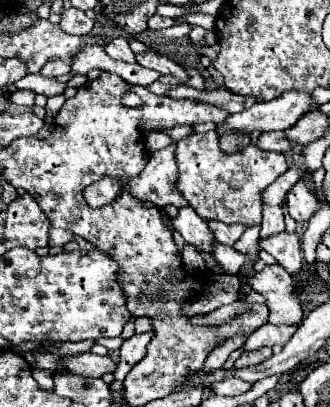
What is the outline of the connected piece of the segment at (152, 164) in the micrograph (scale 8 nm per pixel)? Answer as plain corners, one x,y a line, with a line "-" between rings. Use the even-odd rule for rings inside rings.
173,126
173,128
163,130
163,132
171,136
171,144
167,148
153,152
145,170
139,176
131,178
127,186
129,186
131,194
139,200
155,202
161,208
165,208
167,204
181,208
181,206
187,206
187,200
175,188
175,184
177,184
175,146
181,138
191,136
193,128
191,126

